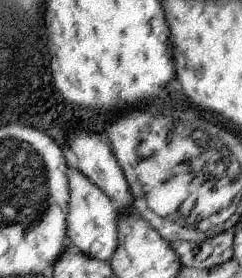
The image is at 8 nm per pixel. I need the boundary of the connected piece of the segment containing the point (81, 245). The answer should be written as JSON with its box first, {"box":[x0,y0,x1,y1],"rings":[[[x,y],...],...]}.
{"box":[66,167,118,261],"rings":[[[68,167],[66,179],[70,185],[68,215],[66,215],[66,239],[70,241],[70,251],[84,253],[98,261],[108,261],[118,247],[118,203],[112,201],[100,187],[96,187],[82,171]]]}

